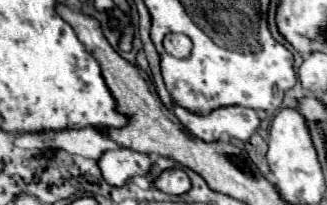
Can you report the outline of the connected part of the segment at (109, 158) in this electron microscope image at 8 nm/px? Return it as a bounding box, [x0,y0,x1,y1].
[99,147,151,187]

